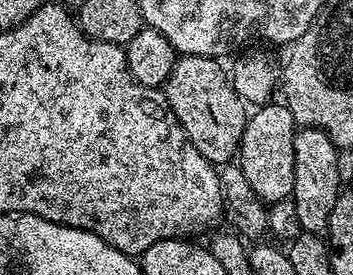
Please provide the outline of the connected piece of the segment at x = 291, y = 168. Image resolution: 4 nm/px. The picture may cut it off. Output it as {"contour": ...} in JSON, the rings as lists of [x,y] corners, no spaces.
{"contour":[[[262,103],[246,118],[244,135],[238,148],[236,164],[244,171],[244,179],[252,186],[252,191],[267,203],[285,201],[293,194],[296,175],[296,147],[294,134],[296,126],[292,111],[284,103]]]}

